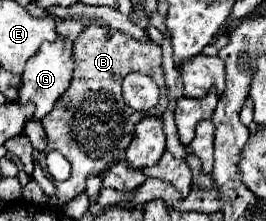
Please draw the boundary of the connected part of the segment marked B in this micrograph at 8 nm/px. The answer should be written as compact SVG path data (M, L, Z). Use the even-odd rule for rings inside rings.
M90 25L74 42L73 53L76 55L76 69L72 85L58 99L54 109L42 119L48 135L48 145L44 151L38 153L38 163L48 179L52 179L46 169L46 155L50 151L60 151L72 165L72 173L66 181L52 181L56 187L56 197L62 205L66 205L76 195L84 193L88 175L100 175L112 163L122 159L122 151L130 145L134 137L136 123L146 115L132 111L124 103L120 89L122 79L132 71L140 71L142 75L154 79L154 83L160 87L160 99L166 99L162 51L160 45L156 45L154 41L140 43L122 31Z

